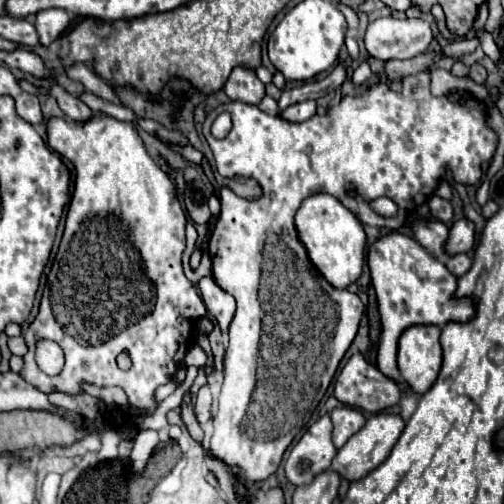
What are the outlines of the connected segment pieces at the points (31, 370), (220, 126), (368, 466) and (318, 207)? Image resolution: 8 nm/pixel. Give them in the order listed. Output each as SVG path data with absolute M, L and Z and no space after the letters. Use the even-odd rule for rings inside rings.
M95 115L93 119L89 119L87 123L69 123L65 119L49 119L47 123L47 143L53 151L57 151L61 157L69 159L75 167L75 187L73 187L73 197L71 197L71 203L69 203L69 209L67 209L67 219L65 219L65 231L63 231L63 239L61 239L61 245L59 245L59 251L57 251L57 257L53 261L53 269L51 273L47 275L47 285L45 285L45 291L43 291L43 299L41 299L41 307L39 307L39 313L35 317L35 321L29 325L29 329L23 333L25 335L25 341L27 341L27 355L23 357L25 359L25 365L19 373L25 381L31 383L33 387L39 389L45 394L50 392L63 391L73 395L83 391L80 387L81 381L93 383L97 386L119 386L125 389L127 397L131 399L131 403L135 403L137 407L143 407L147 409L147 413L153 413L155 405L153 405L153 393L159 385L167 383L171 379L171 375L175 373L175 369L181 365L187 349L189 349L189 337L191 337L191 325L193 321L197 321L199 317L203 317L207 313L197 289L193 287L193 283L185 277L183 273L183 261L181 261L181 255L185 251L185 211L181 207L181 203L177 201L177 195L175 195L175 187L173 183L169 181L169 177L155 165L155 161L149 157L147 149L143 147L143 141L141 137L137 135L135 127L131 123L125 123L125 121L117 121L113 117L107 117L107 115ZM43 339L49 339L49 341L55 341L63 353L65 353L65 367L57 376L49 376L37 367L35 363L35 347L39 341ZM127 351L131 361L133 361L133 367L129 371L121 371L117 367L117 355Z
M221 113L216 120L213 122L211 132L215 138L225 138L232 127L232 121L229 113Z
M373 415L365 427L355 433L347 443L345 447L341 447L337 451L337 457L333 459L331 463L331 469L339 473L341 479L347 479L349 483L353 481L359 481L363 479L365 475L369 475L373 469L377 469L377 465L381 465L381 461L385 461L385 457L391 453L393 445L397 443L399 435L403 433L403 427L405 427L405 421L399 417L399 415Z
M327 193L307 197L295 213L295 227L299 241L307 249L309 261L315 265L315 269L325 277L329 285L333 285L335 289L345 289L359 279L365 257L365 231L361 227L361 221L349 209L345 209L335 197Z

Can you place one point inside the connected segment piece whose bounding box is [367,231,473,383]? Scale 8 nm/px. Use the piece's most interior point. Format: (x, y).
(413, 288)

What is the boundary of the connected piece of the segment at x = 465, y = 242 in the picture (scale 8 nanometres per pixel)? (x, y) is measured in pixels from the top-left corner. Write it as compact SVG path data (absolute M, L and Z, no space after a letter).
M467 219L455 221L449 229L449 237L443 245L447 257L453 257L457 253L467 253L475 245L475 225Z

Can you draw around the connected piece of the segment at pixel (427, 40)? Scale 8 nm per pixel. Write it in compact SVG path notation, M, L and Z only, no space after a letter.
M381 17L369 23L365 47L379 61L411 59L425 53L431 45L431 27L423 19Z

